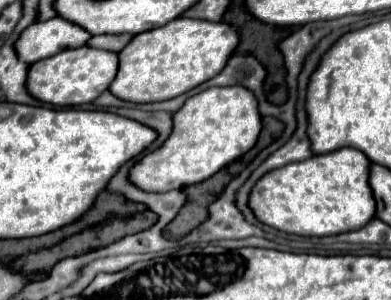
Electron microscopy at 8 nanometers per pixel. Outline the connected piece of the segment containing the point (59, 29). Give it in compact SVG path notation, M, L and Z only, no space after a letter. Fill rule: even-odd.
M60 17L48 21L36 21L26 27L16 39L16 55L20 61L32 65L44 57L52 57L64 49L82 47L90 39L90 33L82 27L68 23Z

